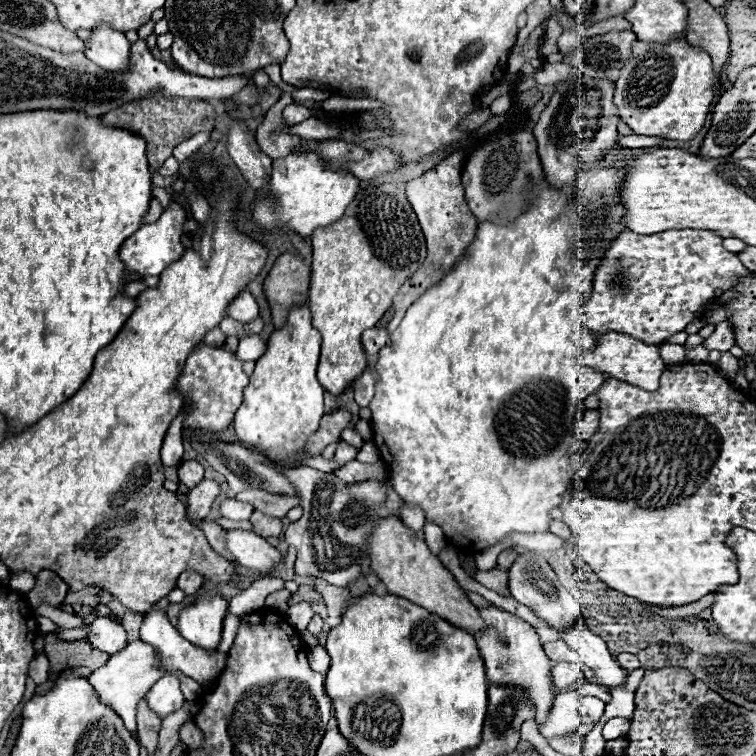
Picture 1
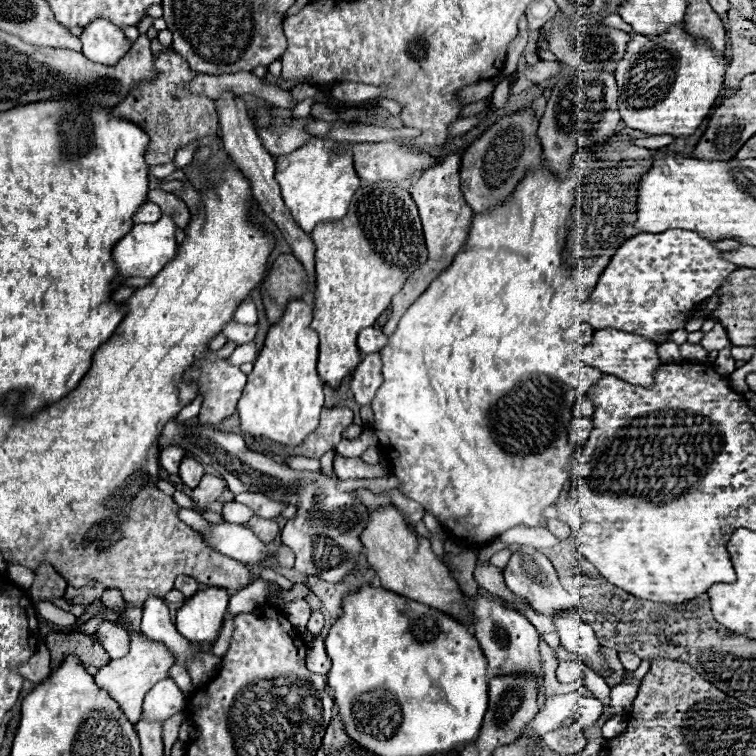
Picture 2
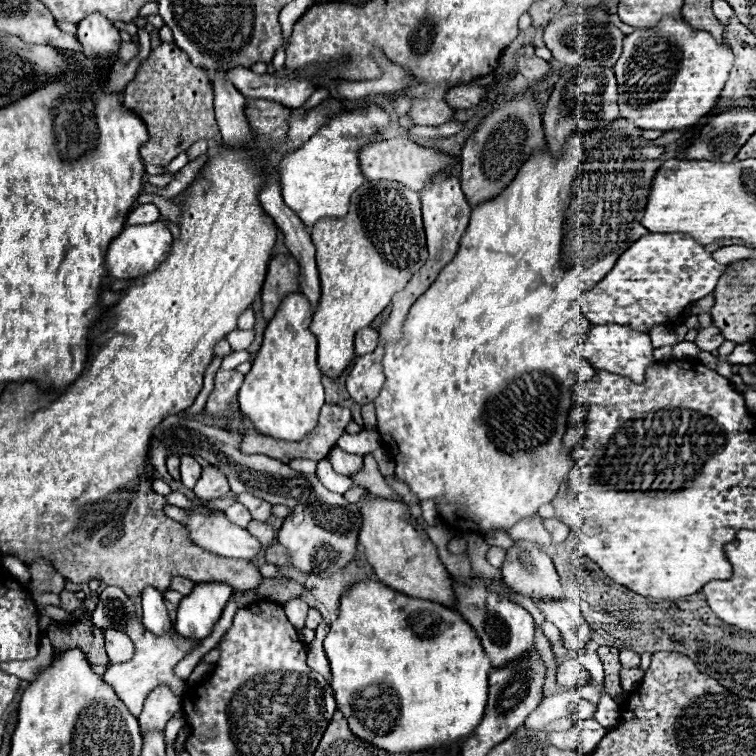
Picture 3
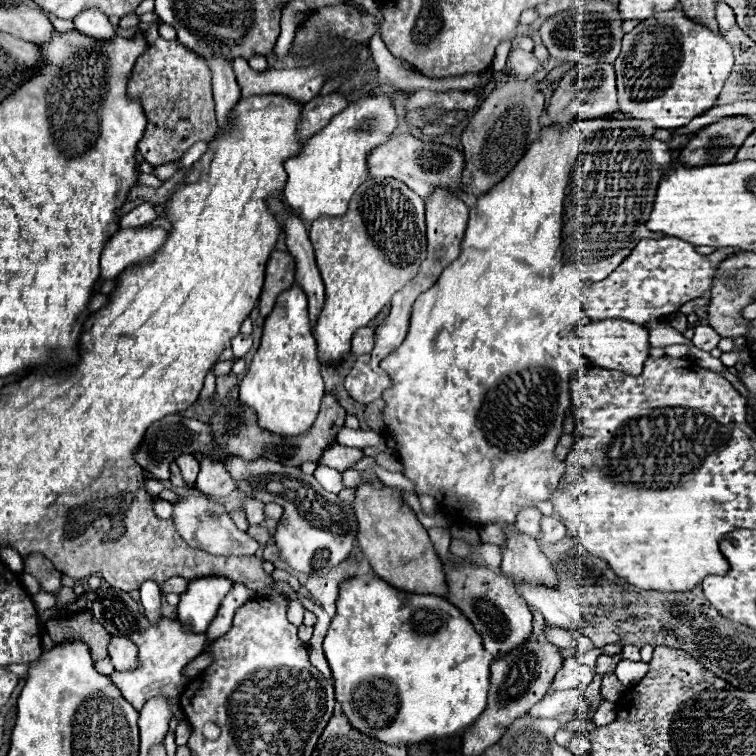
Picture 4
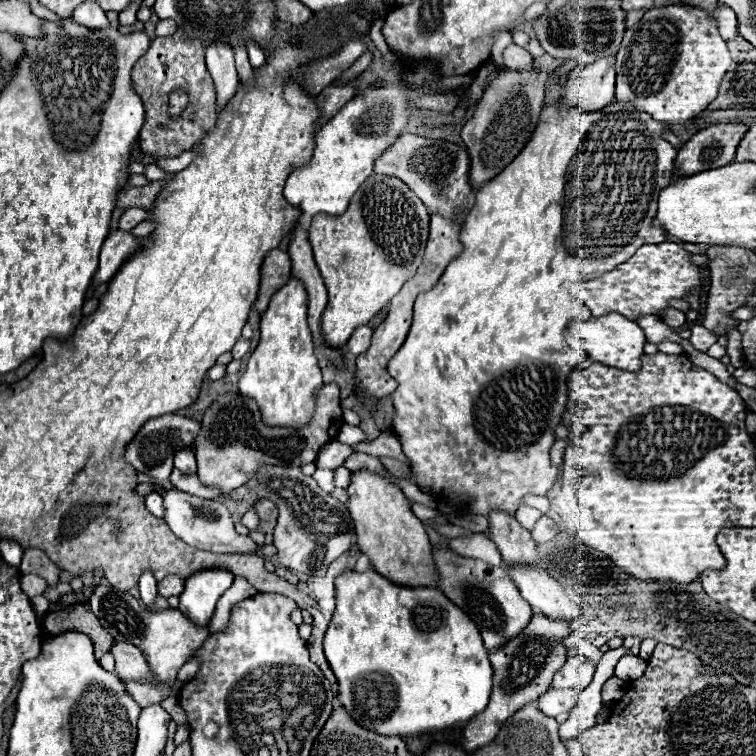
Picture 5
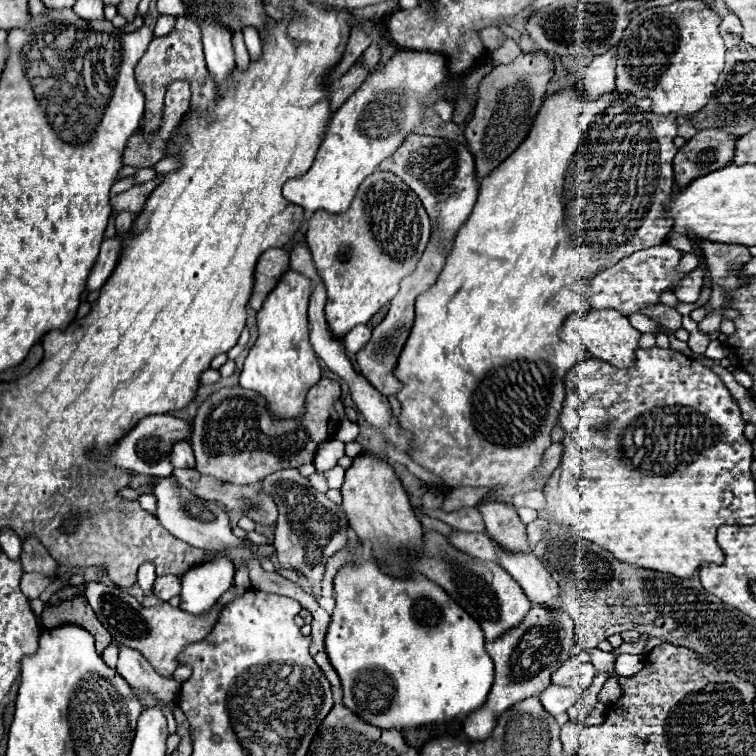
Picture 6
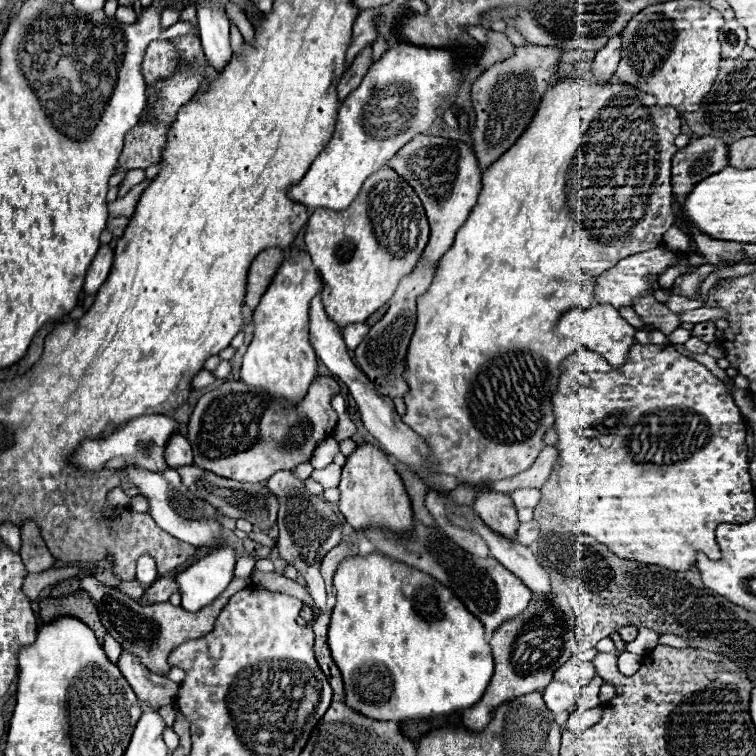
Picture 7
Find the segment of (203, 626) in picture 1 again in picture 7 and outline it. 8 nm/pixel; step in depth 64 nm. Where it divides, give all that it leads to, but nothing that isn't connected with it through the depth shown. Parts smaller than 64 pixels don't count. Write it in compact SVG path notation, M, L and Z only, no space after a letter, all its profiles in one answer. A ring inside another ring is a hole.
M220 546L180 572L176 582L182 594L182 608L188 612L198 612L212 604L214 598L218 598L232 582L234 564L234 550L230 546Z

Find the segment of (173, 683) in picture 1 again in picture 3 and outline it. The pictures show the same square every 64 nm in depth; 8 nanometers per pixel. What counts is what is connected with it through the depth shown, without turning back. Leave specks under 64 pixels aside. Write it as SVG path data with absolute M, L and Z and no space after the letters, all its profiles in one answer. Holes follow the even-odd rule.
M160 684L156 686L146 702L144 702L144 710L138 716L138 722L144 730L164 730L166 722L182 710L182 696L174 694L170 686Z

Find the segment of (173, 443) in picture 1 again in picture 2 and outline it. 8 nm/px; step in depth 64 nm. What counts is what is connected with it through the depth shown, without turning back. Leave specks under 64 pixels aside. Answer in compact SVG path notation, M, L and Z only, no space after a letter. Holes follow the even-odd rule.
M170 444L168 448L164 448L160 452L160 462L162 462L162 468L166 468L170 474L176 474L178 472L178 466L184 458L184 450L180 446L174 446Z

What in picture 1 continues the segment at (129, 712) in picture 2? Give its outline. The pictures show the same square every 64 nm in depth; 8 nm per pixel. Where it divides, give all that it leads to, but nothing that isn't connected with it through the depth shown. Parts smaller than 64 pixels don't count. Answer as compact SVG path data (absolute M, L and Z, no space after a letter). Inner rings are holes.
M136 640L134 644L128 644L120 654L110 656L106 665L96 669L88 676L88 682L92 684L100 702L108 704L112 710L116 710L118 716L124 720L124 726L128 728L128 732L132 732L132 736L136 738L136 706L138 706L140 698L144 698L144 694L152 688L152 684L156 680L160 680L160 676L164 676L164 670L160 666L152 646L144 644L142 640Z

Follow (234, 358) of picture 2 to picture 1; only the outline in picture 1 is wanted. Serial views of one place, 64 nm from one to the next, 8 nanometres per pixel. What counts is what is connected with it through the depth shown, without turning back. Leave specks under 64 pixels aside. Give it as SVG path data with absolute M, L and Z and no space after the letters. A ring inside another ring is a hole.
M246 334L242 336L240 344L238 344L238 350L236 350L236 356L240 360L258 360L264 352L266 352L266 340L262 340L258 334Z

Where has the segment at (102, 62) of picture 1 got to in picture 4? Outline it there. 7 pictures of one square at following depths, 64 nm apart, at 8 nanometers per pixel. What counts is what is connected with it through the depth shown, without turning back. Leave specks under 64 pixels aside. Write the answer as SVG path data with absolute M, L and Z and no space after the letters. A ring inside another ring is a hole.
M90 8L90 10L84 10L82 14L78 14L74 20L74 26L76 26L76 30L84 32L84 36L90 36L94 40L112 40L116 36L108 16L96 8Z

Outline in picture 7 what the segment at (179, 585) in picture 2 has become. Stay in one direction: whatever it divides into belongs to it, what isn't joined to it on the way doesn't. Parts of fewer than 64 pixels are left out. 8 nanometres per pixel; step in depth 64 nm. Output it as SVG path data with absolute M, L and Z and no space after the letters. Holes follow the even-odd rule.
M160 578L160 580L156 580L156 582L152 584L152 588L146 590L144 596L146 596L150 602L168 602L174 592L178 592L176 580L174 580L174 578Z

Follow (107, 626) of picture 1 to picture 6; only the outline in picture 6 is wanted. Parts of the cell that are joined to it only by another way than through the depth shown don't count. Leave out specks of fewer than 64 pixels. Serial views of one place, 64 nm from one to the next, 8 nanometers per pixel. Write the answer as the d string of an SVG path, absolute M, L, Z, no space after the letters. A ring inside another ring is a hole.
M118 646L118 666L116 670L120 676L134 686L134 690L144 690L154 694L160 702L170 702L178 698L180 692L180 682L176 680L166 680L160 674L152 670L152 666L136 652L134 648L128 646Z

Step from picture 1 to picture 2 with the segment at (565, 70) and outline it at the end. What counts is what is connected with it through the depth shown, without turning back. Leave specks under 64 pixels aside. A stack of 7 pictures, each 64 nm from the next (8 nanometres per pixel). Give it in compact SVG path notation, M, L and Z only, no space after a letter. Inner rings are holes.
M540 60L538 64L528 66L526 76L528 76L534 84L542 84L542 82L546 82L546 80L550 80L550 78L558 76L558 74L560 74L560 70L562 70L562 68L560 68L560 64L558 64L558 62Z

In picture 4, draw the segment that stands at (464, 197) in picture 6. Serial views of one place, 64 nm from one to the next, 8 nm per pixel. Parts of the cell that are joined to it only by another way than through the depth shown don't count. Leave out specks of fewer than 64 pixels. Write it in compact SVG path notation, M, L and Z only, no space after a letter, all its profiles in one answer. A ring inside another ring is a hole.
M398 134L392 136L388 142L380 144L380 148L374 148L368 154L368 172L372 178L396 178L402 180L408 188L412 188L422 198L428 198L430 192L436 188L450 188L450 190L462 190L460 178L464 170L464 154L434 142L422 142L410 134Z

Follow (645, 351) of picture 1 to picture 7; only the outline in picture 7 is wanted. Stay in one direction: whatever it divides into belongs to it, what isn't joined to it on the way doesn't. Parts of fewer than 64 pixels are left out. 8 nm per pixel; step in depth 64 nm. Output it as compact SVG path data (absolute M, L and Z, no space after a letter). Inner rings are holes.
M596 304L588 310L582 310L582 308L574 308L570 312L566 312L558 326L556 326L556 332L562 336L562 338L572 338L576 342L580 342L580 346L600 354L602 358L608 360L610 366L622 366L626 362L626 354L630 352L630 348L634 346L634 334L636 334L636 328L630 326L616 308L608 306L608 304Z

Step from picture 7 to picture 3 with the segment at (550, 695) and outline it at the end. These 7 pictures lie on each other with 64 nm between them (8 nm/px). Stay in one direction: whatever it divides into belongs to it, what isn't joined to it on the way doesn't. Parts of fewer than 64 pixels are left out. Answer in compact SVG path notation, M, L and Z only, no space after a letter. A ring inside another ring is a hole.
M568 690L562 694L546 696L538 704L538 708L526 718L526 728L540 730L554 720L564 718L564 716L572 716L572 714L578 714L580 720L590 720L596 714L596 704L584 700L578 694L578 690Z

